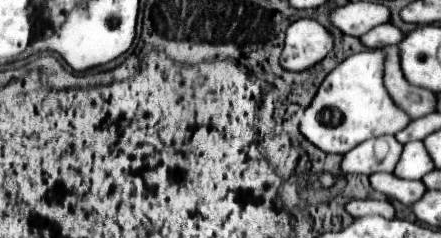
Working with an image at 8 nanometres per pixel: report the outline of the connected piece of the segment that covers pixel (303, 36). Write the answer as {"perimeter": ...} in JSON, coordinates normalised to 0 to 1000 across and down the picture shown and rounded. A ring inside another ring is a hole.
{"perimeter":[[[714,80],[669,88],[646,164],[637,273],[655,298],[705,290],[755,206],[755,147]]]}

